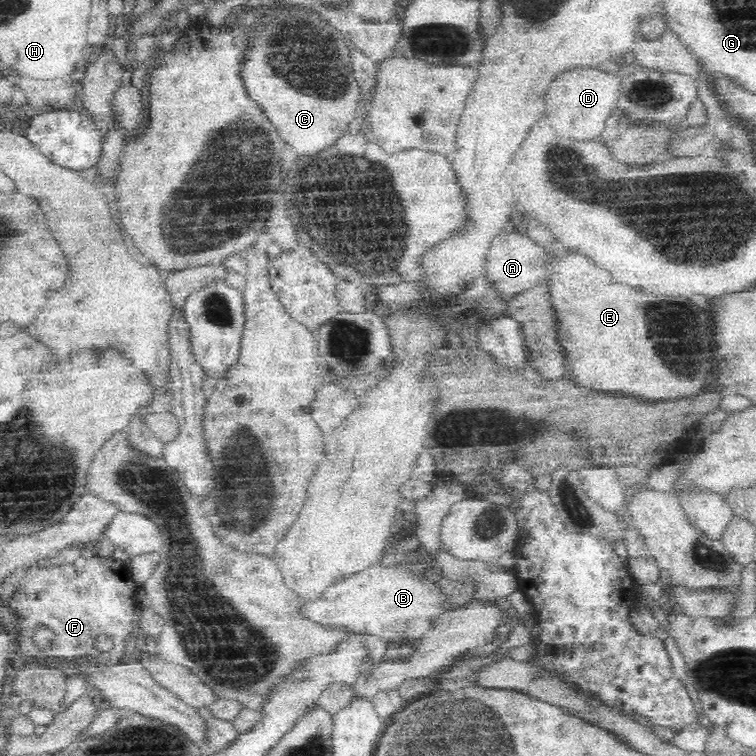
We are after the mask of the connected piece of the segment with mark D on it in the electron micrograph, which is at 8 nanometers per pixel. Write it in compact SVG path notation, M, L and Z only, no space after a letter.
M572 68L560 74L546 92L548 118L552 118L552 128L556 134L572 140L594 140L600 136L610 112L616 106L621 79L600 72L598 68Z

